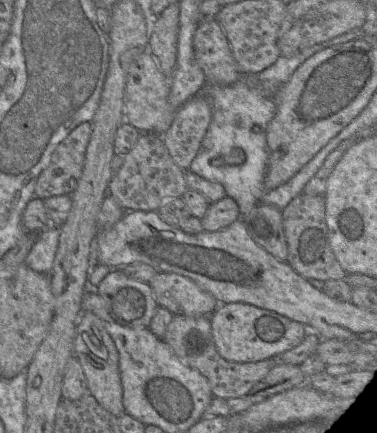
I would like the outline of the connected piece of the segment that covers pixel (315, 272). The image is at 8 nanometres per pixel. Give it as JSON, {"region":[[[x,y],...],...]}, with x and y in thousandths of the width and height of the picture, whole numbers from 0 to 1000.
{"region":[[[793,448],[748,485],[748,506],[764,570],[759,605],[788,630],[814,647],[920,649],[923,630],[902,612],[875,566],[859,453]]]}

